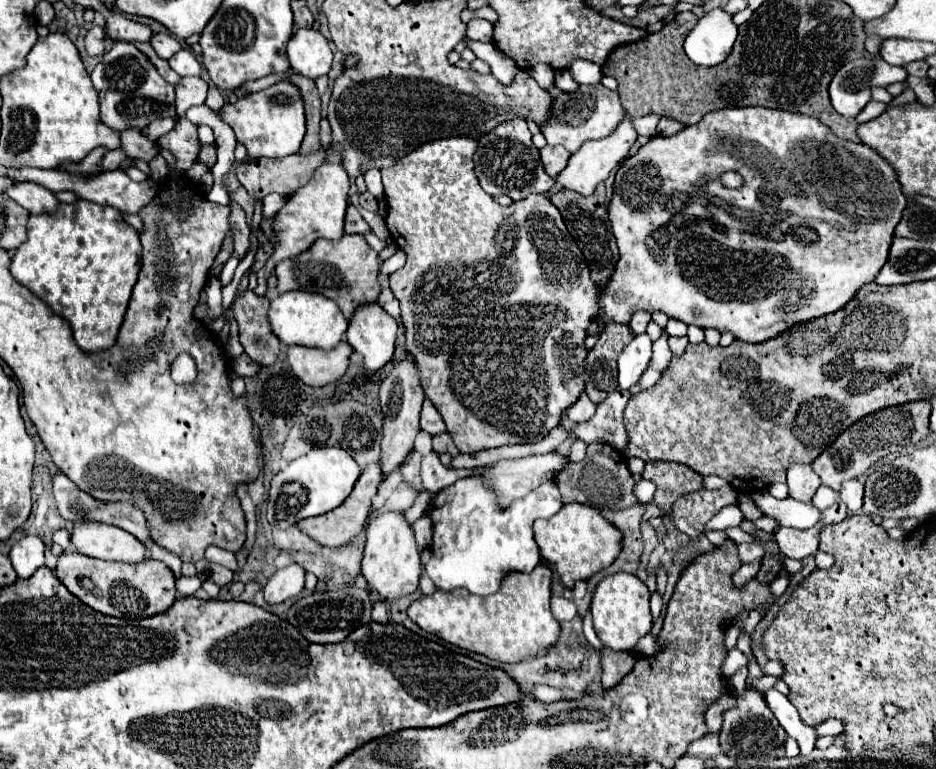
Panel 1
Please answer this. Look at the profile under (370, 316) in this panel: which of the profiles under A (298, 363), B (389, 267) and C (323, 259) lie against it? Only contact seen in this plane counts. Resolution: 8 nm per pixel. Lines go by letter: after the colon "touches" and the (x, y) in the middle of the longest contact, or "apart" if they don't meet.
A: touches (348, 344)
B: apart
C: touches (361, 306)

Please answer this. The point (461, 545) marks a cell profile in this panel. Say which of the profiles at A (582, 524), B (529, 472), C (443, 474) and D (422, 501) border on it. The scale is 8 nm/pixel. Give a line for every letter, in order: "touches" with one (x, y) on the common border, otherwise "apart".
A: touches (533, 531)
B: touches (514, 498)
C: touches (457, 480)
D: touches (429, 503)

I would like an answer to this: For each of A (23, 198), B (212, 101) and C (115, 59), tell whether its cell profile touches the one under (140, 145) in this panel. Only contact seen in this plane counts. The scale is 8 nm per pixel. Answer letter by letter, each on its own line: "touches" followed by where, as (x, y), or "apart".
A: apart
B: apart
C: touches (130, 126)

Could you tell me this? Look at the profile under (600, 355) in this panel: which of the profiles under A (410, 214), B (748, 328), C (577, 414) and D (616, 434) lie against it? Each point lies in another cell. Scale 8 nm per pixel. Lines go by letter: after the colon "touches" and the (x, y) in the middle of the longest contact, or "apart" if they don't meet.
A: touches (582, 371)
B: touches (615, 321)
C: touches (590, 398)
D: touches (607, 395)

